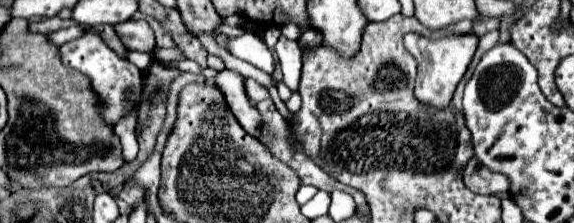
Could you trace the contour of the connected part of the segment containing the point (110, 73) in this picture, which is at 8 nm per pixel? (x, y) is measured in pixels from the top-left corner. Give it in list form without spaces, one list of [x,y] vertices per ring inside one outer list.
[[[88,30],[80,40],[72,40],[60,46],[60,56],[66,66],[84,72],[92,80],[92,86],[102,100],[102,116],[108,120],[108,124],[116,124],[132,106],[132,102],[126,100],[124,90],[142,90],[142,72],[112,52],[100,38],[94,38],[94,30]]]

